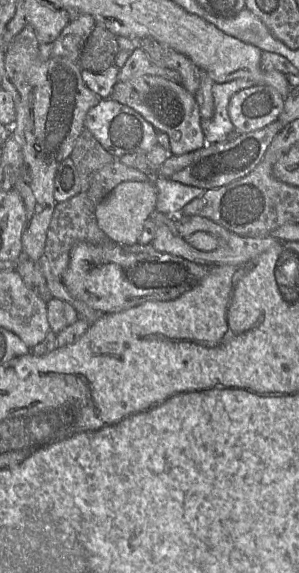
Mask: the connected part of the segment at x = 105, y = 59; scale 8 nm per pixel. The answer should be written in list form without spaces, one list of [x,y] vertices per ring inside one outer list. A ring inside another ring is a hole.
[[[96,25],[88,36],[78,65],[93,73],[100,73],[115,64],[119,53],[119,45],[116,35],[101,25]]]

